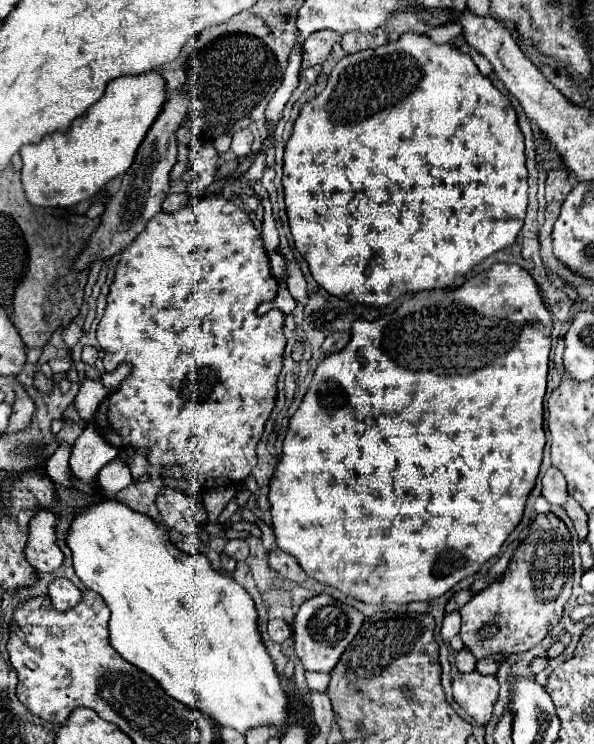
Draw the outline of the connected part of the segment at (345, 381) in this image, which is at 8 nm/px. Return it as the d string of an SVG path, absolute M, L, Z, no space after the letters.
M494 264L488 272L468 278L454 292L440 292L440 296L426 298L416 296L414 300L406 300L390 316L374 322L356 320L352 324L350 342L344 350L330 354L320 362L300 408L290 420L282 458L270 482L268 496L272 504L272 530L278 534L278 548L294 556L310 578L366 604L426 602L442 596L460 580L472 576L472 562L482 566L496 556L504 540L522 520L526 498L540 472L546 444L542 400L546 394L550 330L552 314L546 310L532 276L518 264Z

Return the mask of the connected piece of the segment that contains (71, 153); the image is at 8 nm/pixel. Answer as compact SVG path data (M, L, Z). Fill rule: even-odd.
M158 72L120 76L108 82L104 96L72 121L66 132L46 134L38 144L26 144L22 154L22 188L34 206L74 206L92 198L112 178L124 174L136 156L148 128L166 102L166 80Z

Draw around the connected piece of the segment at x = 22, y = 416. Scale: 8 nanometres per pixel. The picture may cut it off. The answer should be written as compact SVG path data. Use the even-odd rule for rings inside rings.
M14 382L12 388L16 390L18 398L16 398L16 404L14 404L14 410L12 410L10 424L8 424L6 432L20 432L20 430L24 430L24 428L30 426L30 420L34 416L36 404L32 402L32 398L26 394L26 390L18 382Z

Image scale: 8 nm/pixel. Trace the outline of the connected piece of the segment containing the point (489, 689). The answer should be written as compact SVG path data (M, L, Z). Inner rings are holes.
M478 672L458 674L452 678L454 700L482 726L488 724L492 716L494 702L498 698L496 676L482 676Z

